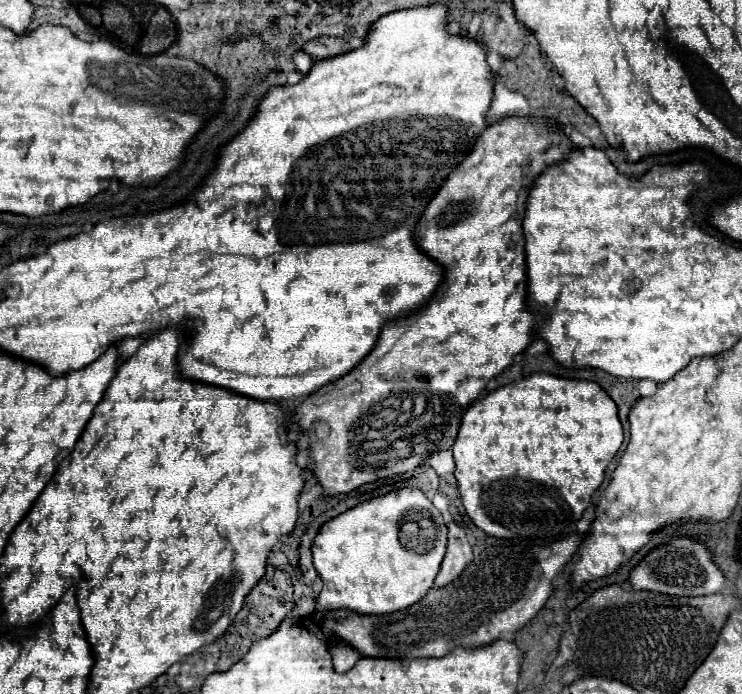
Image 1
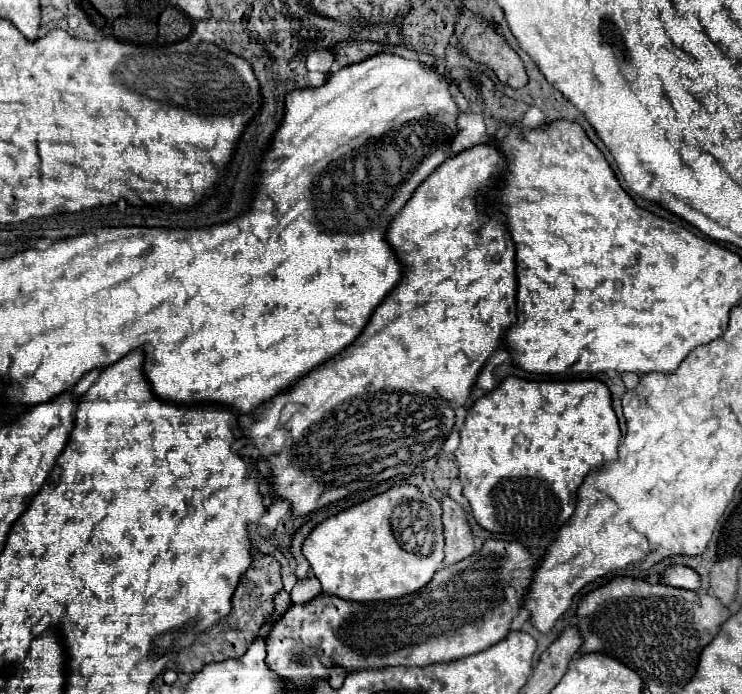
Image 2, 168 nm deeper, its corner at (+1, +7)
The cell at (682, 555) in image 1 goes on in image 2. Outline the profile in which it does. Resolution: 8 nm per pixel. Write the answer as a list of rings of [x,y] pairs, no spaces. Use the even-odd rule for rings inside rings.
[[[669,565],[661,577],[659,577],[661,583],[667,583],[671,587],[683,587],[683,589],[699,589],[701,585],[701,579],[699,579],[699,573],[693,571],[691,567],[687,565]]]

